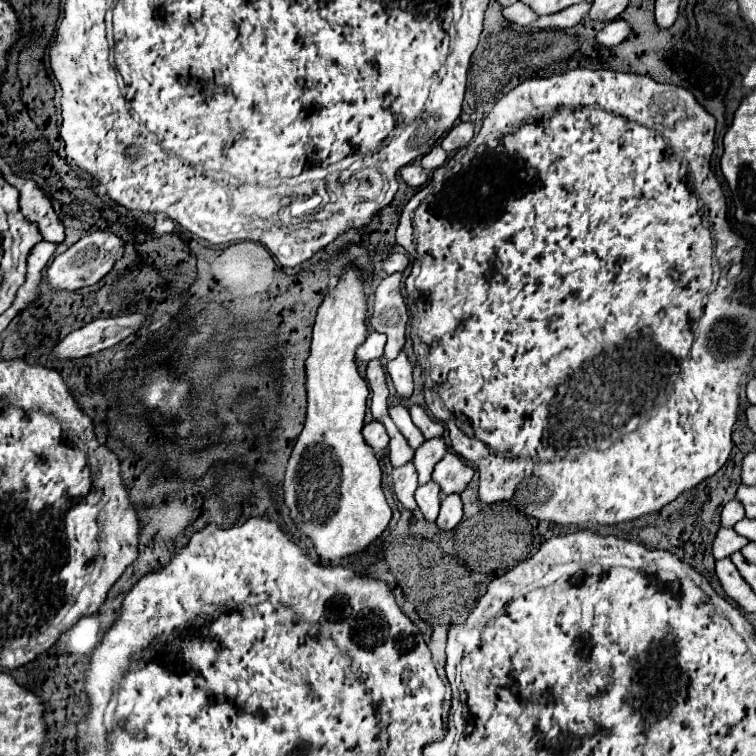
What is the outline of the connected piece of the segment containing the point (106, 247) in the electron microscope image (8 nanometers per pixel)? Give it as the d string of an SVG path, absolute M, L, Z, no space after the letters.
M98 230L94 234L88 234L82 240L78 240L74 246L70 246L64 254L60 254L52 260L52 264L46 272L46 282L54 290L78 290L78 288L96 284L124 256L124 244L126 242L118 234L112 234L112 232Z

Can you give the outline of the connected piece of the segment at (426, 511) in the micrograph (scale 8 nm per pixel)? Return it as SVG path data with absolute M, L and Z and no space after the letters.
M432 480L424 486L418 486L416 490L416 504L428 522L434 522L438 516L438 510L440 510L438 494L440 494L440 486Z

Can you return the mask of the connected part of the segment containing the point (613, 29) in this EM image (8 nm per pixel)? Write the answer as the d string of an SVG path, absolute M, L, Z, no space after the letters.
M614 20L604 30L598 32L598 42L602 46L616 46L616 44L628 40L630 34L632 34L632 28L626 20Z

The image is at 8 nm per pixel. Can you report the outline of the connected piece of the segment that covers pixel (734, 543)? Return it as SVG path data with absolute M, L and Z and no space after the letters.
M720 528L720 532L716 534L716 540L712 544L714 548L714 558L716 560L722 560L722 558L728 558L732 556L734 552L738 552L740 548L744 548L750 540L744 538L744 536L738 536L734 532L734 528Z

